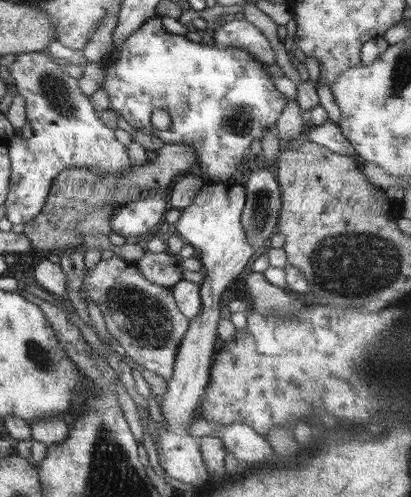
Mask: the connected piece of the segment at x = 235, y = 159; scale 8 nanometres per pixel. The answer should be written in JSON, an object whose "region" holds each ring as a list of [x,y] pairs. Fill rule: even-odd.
{"region":[[[160,16],[147,20],[136,32],[129,35],[129,37],[116,48],[116,54],[112,54],[103,65],[103,83],[101,83],[100,88],[107,90],[111,103],[110,108],[119,112],[125,121],[135,130],[139,128],[152,128],[152,134],[160,138],[164,144],[181,144],[193,147],[193,149],[197,151],[197,168],[199,168],[199,170],[201,169],[201,174],[198,174],[199,177],[203,179],[203,182],[231,182],[237,185],[233,175],[237,170],[237,166],[242,164],[243,156],[249,156],[249,146],[252,140],[261,140],[263,135],[265,135],[264,130],[274,127],[274,125],[279,122],[281,111],[285,110],[285,106],[287,106],[287,104],[285,104],[285,96],[283,96],[281,92],[277,92],[277,88],[275,88],[275,84],[271,79],[271,74],[263,67],[263,64],[254,60],[251,54],[235,48],[220,48],[218,43],[201,44],[201,42],[193,42],[185,37],[185,35],[169,33],[165,30]],[[155,108],[163,108],[163,110],[166,110],[169,116],[171,116],[171,126],[168,130],[157,130],[153,128],[151,124],[151,114]]]}

